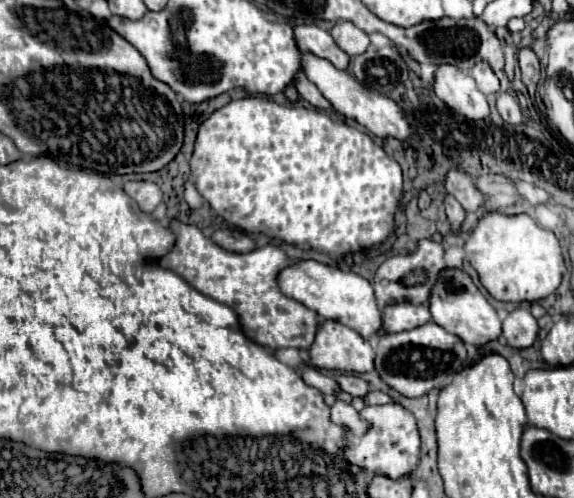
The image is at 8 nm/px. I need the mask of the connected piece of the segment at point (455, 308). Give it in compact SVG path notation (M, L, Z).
M458 269L442 271L442 275L428 299L428 307L430 307L434 323L444 327L448 333L458 335L466 345L474 345L480 349L486 343L496 341L502 335L502 321L500 321L496 309L484 299L484 295L478 291L478 287L472 283L472 279Z

